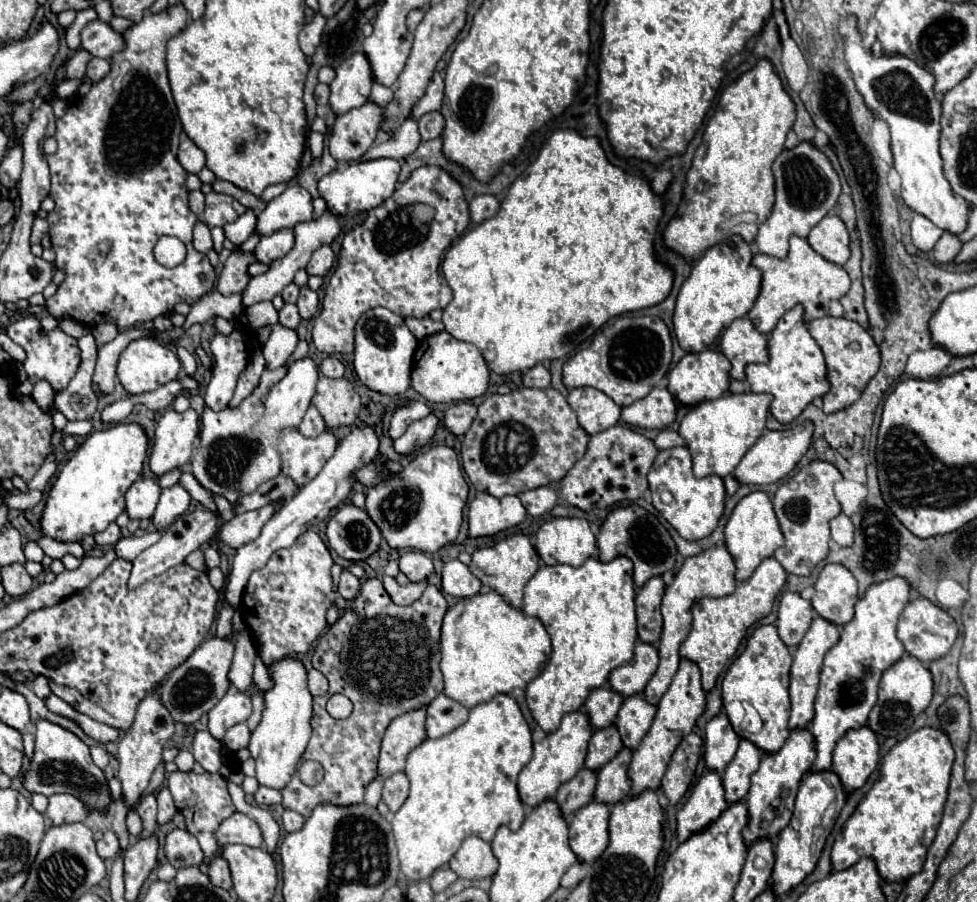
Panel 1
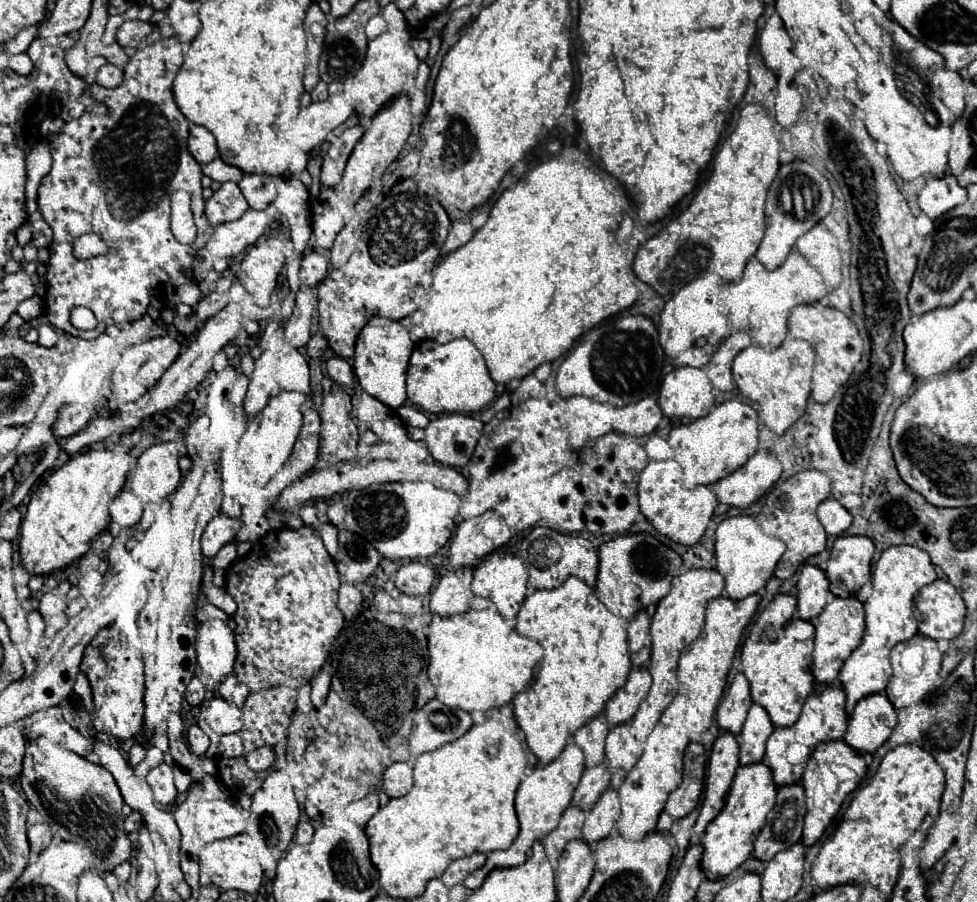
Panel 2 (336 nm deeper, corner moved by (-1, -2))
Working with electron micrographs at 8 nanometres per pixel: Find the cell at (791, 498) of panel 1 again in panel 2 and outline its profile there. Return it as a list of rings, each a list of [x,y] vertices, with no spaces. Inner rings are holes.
[[[803,469],[803,471],[795,473],[793,477],[789,477],[787,481],[775,485],[767,493],[765,507],[759,515],[759,523],[767,535],[773,535],[787,545],[787,551],[775,569],[775,575],[779,579],[784,581],[792,578],[806,559],[821,553],[825,549],[827,533],[821,527],[819,519],[815,517],[815,509],[827,497],[831,497],[831,479],[819,469]]]

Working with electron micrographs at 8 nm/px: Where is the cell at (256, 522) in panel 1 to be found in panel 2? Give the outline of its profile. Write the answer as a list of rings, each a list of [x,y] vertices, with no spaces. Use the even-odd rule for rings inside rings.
[[[225,513],[213,517],[203,531],[203,553],[207,557],[215,557],[223,545],[235,541],[241,525],[243,525],[241,519],[229,517]]]

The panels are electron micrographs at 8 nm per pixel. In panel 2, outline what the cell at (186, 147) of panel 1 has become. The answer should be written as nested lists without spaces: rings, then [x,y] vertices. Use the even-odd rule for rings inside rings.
[[[191,123],[189,125],[189,153],[199,161],[199,163],[207,163],[213,161],[217,157],[217,145],[215,145],[215,137],[201,125]]]

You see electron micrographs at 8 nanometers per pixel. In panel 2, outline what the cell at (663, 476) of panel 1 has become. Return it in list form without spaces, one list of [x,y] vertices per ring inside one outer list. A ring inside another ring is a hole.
[[[651,459],[639,475],[639,505],[645,517],[667,537],[683,545],[695,545],[707,531],[713,511],[719,499],[711,485],[697,485],[687,489],[681,485],[681,465],[675,459],[655,461]]]

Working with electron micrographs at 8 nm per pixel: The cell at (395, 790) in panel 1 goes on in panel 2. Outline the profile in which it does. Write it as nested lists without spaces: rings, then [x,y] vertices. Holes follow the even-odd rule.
[[[393,763],[383,777],[385,793],[393,797],[405,795],[413,785],[413,767],[409,763]]]

